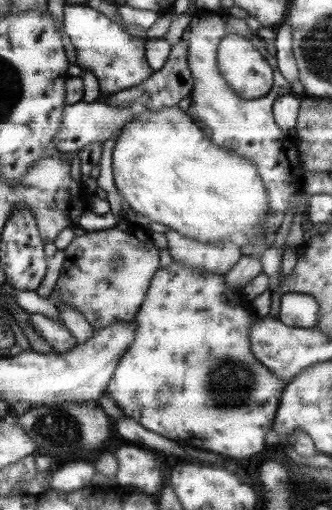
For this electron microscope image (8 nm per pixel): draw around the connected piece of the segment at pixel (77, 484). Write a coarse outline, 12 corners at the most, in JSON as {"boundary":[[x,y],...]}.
{"boundary":[[77,461],[61,469],[52,489],[72,492],[91,486],[100,471]]}

